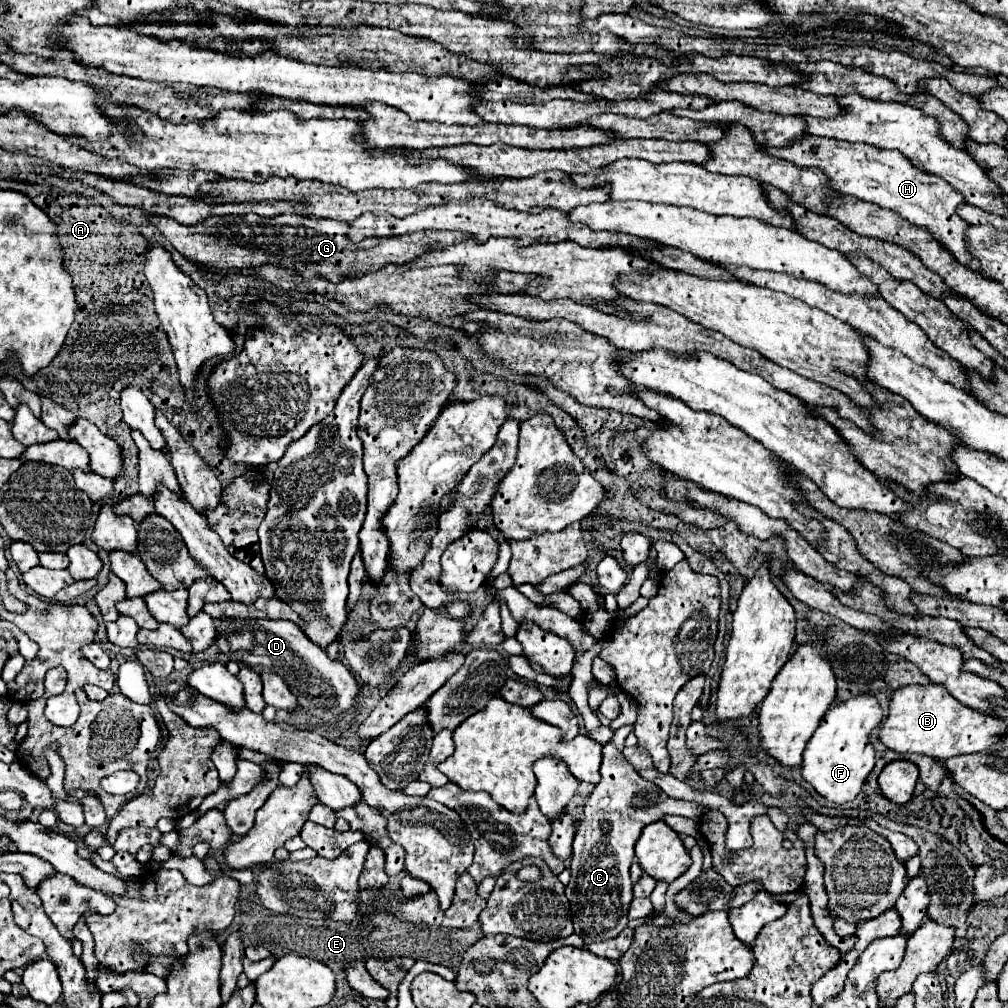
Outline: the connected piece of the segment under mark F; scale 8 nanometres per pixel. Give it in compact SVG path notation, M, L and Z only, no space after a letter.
M874 694L852 696L834 704L824 714L818 730L804 750L802 760L802 774L820 796L834 804L846 804L856 798L864 780L874 768L874 748L870 744L870 734L882 724L882 720L884 710Z

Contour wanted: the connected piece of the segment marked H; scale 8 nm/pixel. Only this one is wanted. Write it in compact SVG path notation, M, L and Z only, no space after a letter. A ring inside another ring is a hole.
M806 136L786 148L766 148L766 152L790 160L796 166L816 166L824 170L830 178L830 184L840 194L850 194L864 202L878 204L880 208L892 210L916 226L928 228L932 236L942 242L956 256L956 260L960 260L960 264L972 270L980 268L966 248L966 228L970 224L958 216L958 208L966 204L964 196L960 196L960 192L956 192L946 180L940 180L940 176L912 168L912 162L904 160L902 152L880 150L868 144L848 144L842 140L818 136Z

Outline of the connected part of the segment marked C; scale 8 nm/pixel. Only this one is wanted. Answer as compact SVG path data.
M604 744L600 772L602 780L590 794L584 806L584 818L578 824L570 860L572 880L566 886L574 932L584 944L616 938L628 926L628 906L632 902L630 864L642 828L650 822L662 820L664 814L682 814L698 820L706 812L700 804L664 796L664 792L656 788L656 784L644 780L612 744Z

